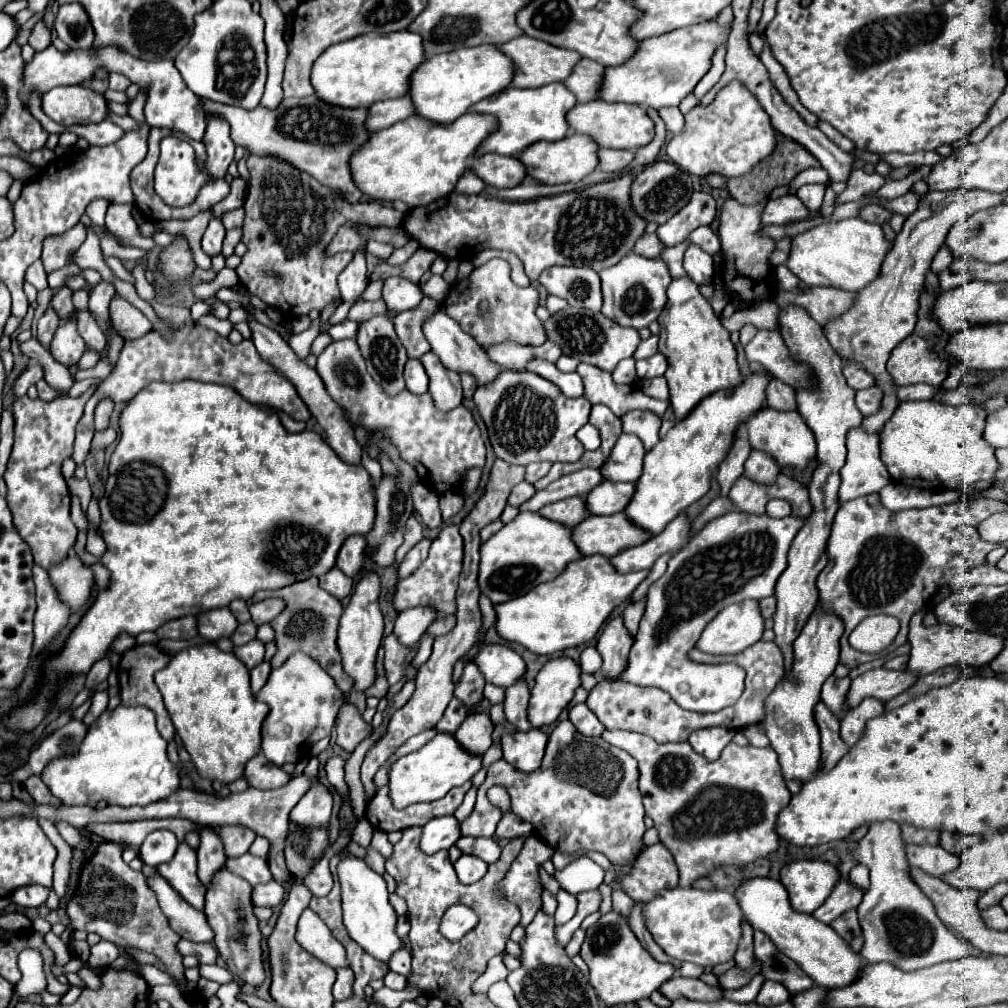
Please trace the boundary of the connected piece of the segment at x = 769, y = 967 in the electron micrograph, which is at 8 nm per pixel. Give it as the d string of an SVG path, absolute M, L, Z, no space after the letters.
M755 931L755 957L761 963L761 975L765 979L783 983L791 995L807 991L815 985L813 979L809 979L807 973L801 971L801 967L795 961L777 951L771 939L759 931Z

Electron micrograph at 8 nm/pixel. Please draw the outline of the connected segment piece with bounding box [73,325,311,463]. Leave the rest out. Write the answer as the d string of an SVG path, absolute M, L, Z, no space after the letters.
M185 325L175 329L175 337L171 343L163 341L157 331L151 331L139 339L125 341L119 361L109 377L101 381L101 385L95 389L91 399L85 405L85 413L81 421L77 423L77 439L75 439L75 451L73 459L75 463L83 463L94 436L94 411L99 399L111 399L113 403L127 403L131 401L143 387L147 387L153 381L165 381L165 383L177 383L177 381L201 381L201 383L219 383L233 387L239 395L243 395L251 403L263 403L269 407L283 409L287 415L291 415L295 421L309 421L311 413L307 405L297 395L295 387L277 371L259 357L253 341L243 339L239 345L231 345L225 337L217 335L215 331L197 327L197 325Z

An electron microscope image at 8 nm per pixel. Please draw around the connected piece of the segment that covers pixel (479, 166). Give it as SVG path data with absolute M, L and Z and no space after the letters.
M487 153L475 159L471 171L491 187L515 187L525 177L525 167L517 157Z

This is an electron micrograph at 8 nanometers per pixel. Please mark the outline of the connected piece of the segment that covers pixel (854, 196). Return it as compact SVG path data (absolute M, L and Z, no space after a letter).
M855 169L847 181L847 189L837 195L837 205L845 201L859 201L861 197L867 197L869 193L877 191L885 179L877 173L865 173L863 169Z

